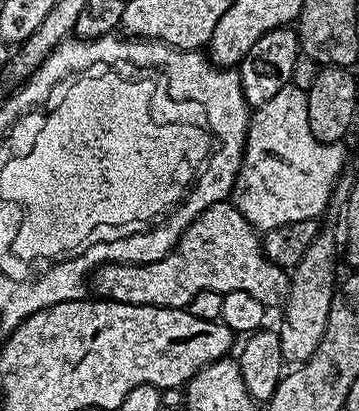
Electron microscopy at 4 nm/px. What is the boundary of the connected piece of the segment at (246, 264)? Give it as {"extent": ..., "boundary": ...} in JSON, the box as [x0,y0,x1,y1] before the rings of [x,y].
{"extent":[91,202,291,309],"boundary":[[[232,202],[213,203],[203,213],[199,213],[187,225],[185,232],[179,236],[176,245],[159,261],[150,263],[103,263],[91,275],[93,287],[98,296],[103,299],[113,299],[117,303],[127,305],[151,305],[152,307],[188,308],[191,297],[204,291],[246,291],[255,297],[266,309],[284,304],[289,294],[291,275],[288,270],[275,265],[265,255],[261,247],[262,236],[256,227],[251,226],[247,217],[239,213]]]}

